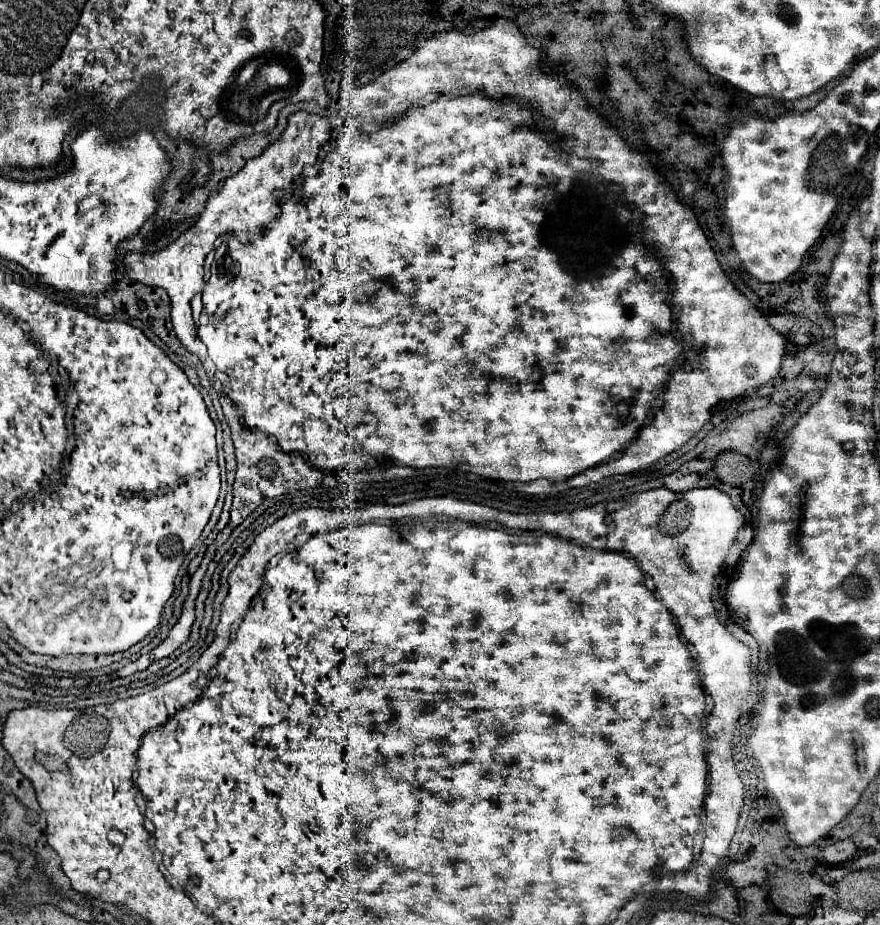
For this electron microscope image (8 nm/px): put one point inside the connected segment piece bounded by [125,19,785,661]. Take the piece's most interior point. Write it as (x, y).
(443, 290)

